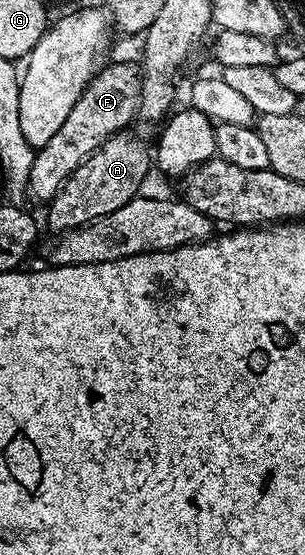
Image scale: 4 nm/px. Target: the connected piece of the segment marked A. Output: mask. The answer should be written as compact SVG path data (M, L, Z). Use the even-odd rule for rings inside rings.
M131 131L115 133L105 143L101 143L98 151L91 154L87 160L82 161L77 167L77 171L73 171L67 176L67 181L59 189L59 192L51 198L47 209L47 225L51 231L55 233L64 233L70 229L80 229L81 226L89 224L91 221L101 219L105 215L109 215L113 211L117 211L117 207L125 207L125 203L129 203L134 197L140 196L143 180L147 177L147 172L153 169L153 153L147 145L139 137L134 137Z

